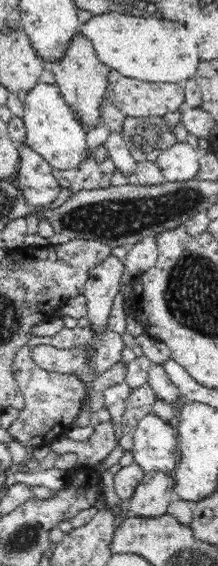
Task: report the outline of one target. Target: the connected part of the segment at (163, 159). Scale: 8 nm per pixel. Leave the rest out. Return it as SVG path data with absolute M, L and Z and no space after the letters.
M177 142L172 147L166 148L166 151L162 151L156 162L160 164L160 168L162 168L168 181L184 182L194 179L198 175L201 154L187 142Z

